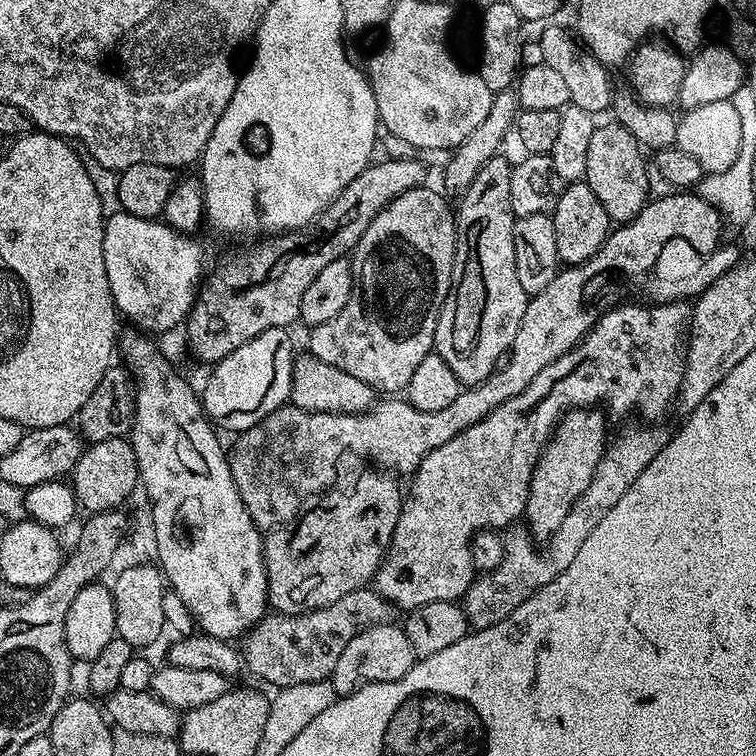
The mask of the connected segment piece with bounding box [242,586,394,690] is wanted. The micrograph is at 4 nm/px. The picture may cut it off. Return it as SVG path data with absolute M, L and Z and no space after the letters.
M365 586L318 610L293 616L265 615L243 637L243 667L247 671L249 668L258 679L273 684L273 689L276 690L298 683L327 680L331 677L342 650L346 650L350 643L350 638L354 638L354 634L362 634L362 630L375 624L393 623L392 612L394 613L394 606L389 600L379 596L373 587Z

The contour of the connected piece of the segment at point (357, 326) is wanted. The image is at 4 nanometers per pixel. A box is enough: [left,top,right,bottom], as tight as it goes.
[307,186,456,394]

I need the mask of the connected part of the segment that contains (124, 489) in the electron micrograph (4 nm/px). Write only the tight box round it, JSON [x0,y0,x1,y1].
[70,438,140,513]

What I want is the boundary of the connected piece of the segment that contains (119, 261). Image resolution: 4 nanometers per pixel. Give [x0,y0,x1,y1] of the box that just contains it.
[102,210,205,333]

